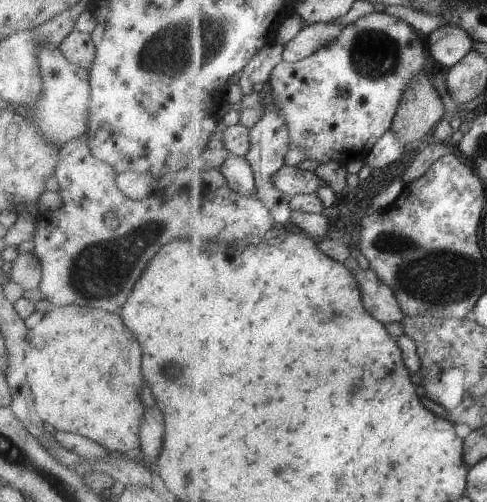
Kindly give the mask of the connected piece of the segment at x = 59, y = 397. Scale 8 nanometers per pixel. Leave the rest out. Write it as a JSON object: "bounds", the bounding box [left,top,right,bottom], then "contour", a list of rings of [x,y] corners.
{"bounds":[24,305,145,452],"contour":[[[68,305],[56,307],[24,339],[26,381],[34,397],[36,413],[56,431],[70,432],[96,441],[108,452],[122,452],[141,447],[140,423],[145,405],[140,399],[142,389],[142,349],[136,335],[124,325],[119,312]]]}

